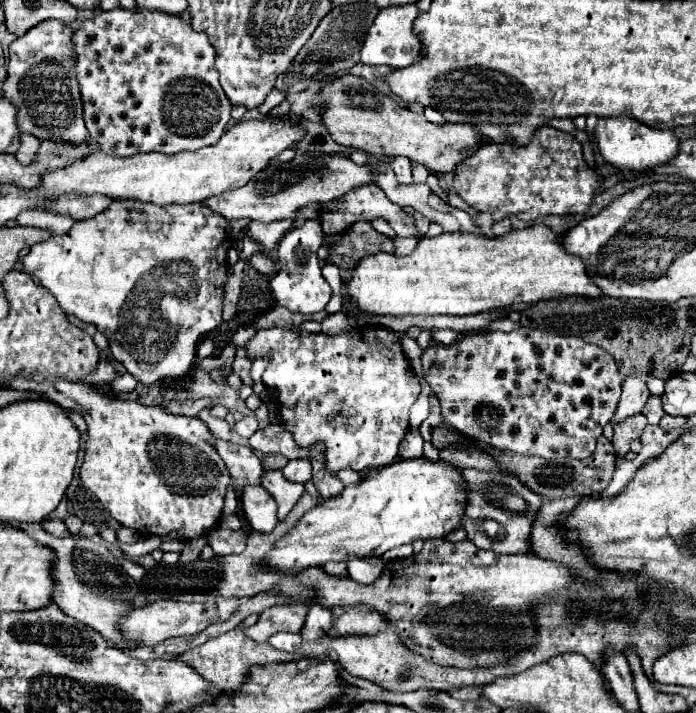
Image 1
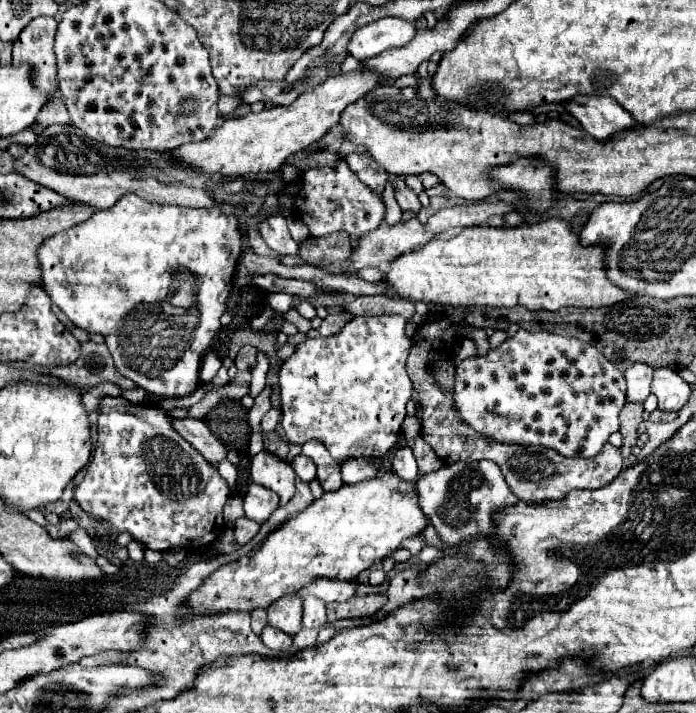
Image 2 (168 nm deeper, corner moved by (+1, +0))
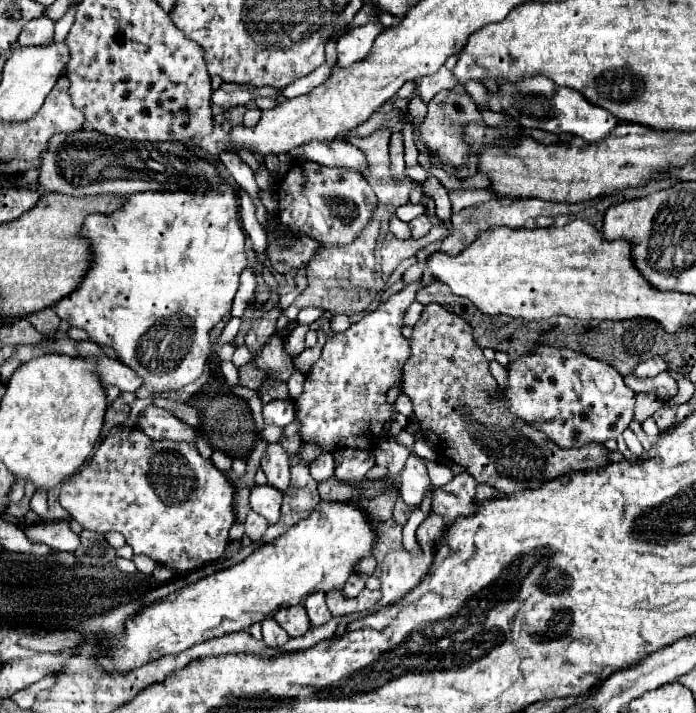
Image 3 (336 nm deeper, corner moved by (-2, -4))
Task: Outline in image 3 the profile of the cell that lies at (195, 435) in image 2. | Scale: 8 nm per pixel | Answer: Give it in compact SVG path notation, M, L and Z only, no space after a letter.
M150 405L138 421L138 427L146 431L150 439L170 439L170 441L186 441L186 443L196 443L198 431L178 417L170 415L168 411Z

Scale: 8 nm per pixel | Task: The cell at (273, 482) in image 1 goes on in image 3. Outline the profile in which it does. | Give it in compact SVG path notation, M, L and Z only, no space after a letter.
M278 443L268 445L268 449L262 455L260 467L266 473L270 487L276 487L278 491L286 491L290 483L290 461L286 451Z

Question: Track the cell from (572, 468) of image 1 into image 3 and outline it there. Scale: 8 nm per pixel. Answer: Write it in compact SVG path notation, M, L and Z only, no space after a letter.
M438 303L426 305L418 323L414 325L410 347L412 347L412 355L402 369L402 381L404 381L404 393L412 399L414 415L420 423L424 439L432 443L432 447L436 449L440 457L450 459L456 465L464 467L480 483L488 483L500 493L512 495L512 493L518 493L520 489L522 491L538 489L544 483L558 479L562 475L568 475L572 471L590 471L590 469L600 469L612 463L608 459L610 451L604 445L566 451L550 443L540 431L534 431L532 427L526 427L524 423L510 419L506 411L498 411L498 407L494 407L494 403L488 401L488 391L496 387L496 379L492 377L488 369L488 361L482 355L482 349L478 347L472 335L470 323L462 319L460 315L444 309Z

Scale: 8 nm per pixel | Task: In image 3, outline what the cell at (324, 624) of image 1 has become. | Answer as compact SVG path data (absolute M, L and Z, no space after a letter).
M320 591L314 593L314 595L310 595L310 599L306 599L304 607L308 611L308 617L310 617L312 625L324 625L332 617L330 611L328 611L328 607L326 607L326 603L324 603L324 595Z

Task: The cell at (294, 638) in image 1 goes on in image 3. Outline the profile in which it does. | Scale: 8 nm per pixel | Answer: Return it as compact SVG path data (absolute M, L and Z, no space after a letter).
M264 619L262 621L262 635L264 635L264 643L272 649L278 649L282 645L288 643L288 633L274 621L274 619Z

